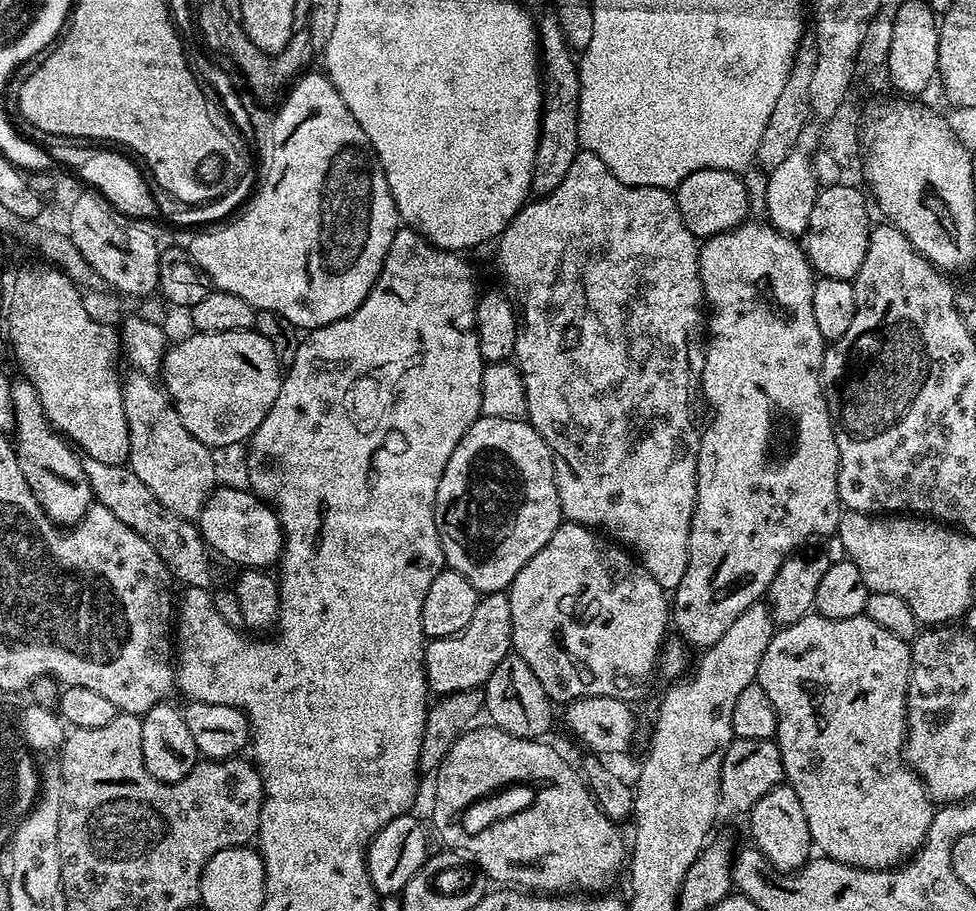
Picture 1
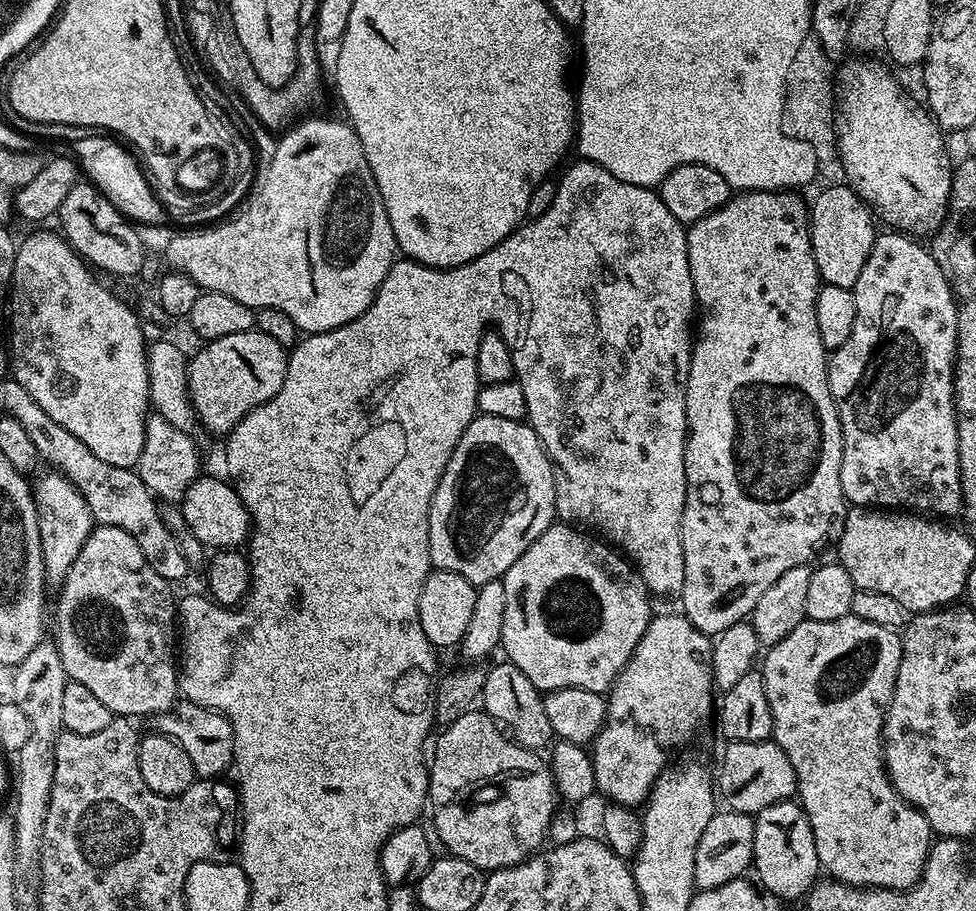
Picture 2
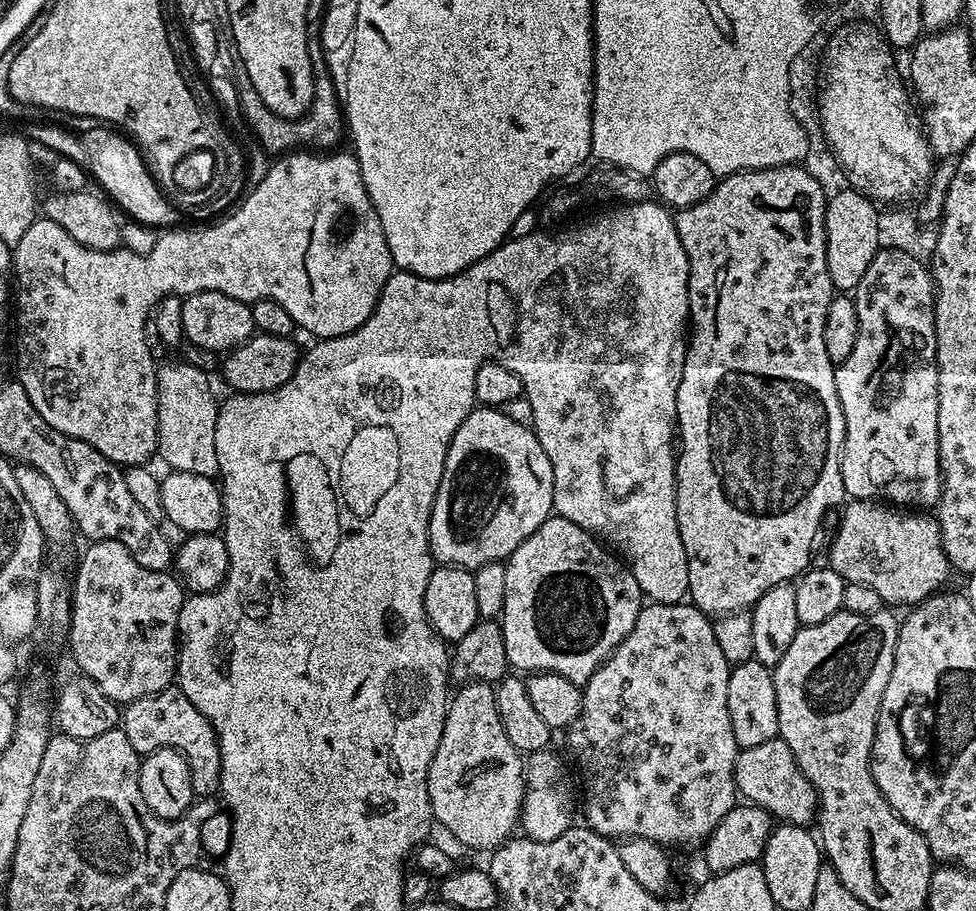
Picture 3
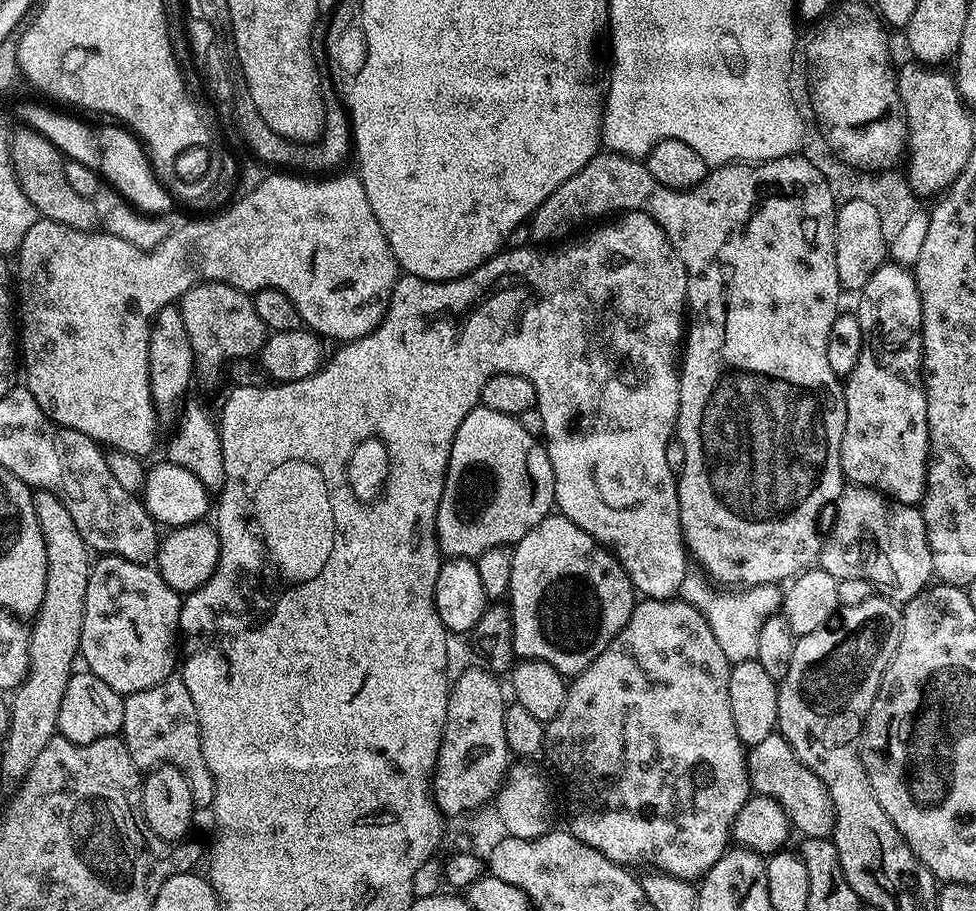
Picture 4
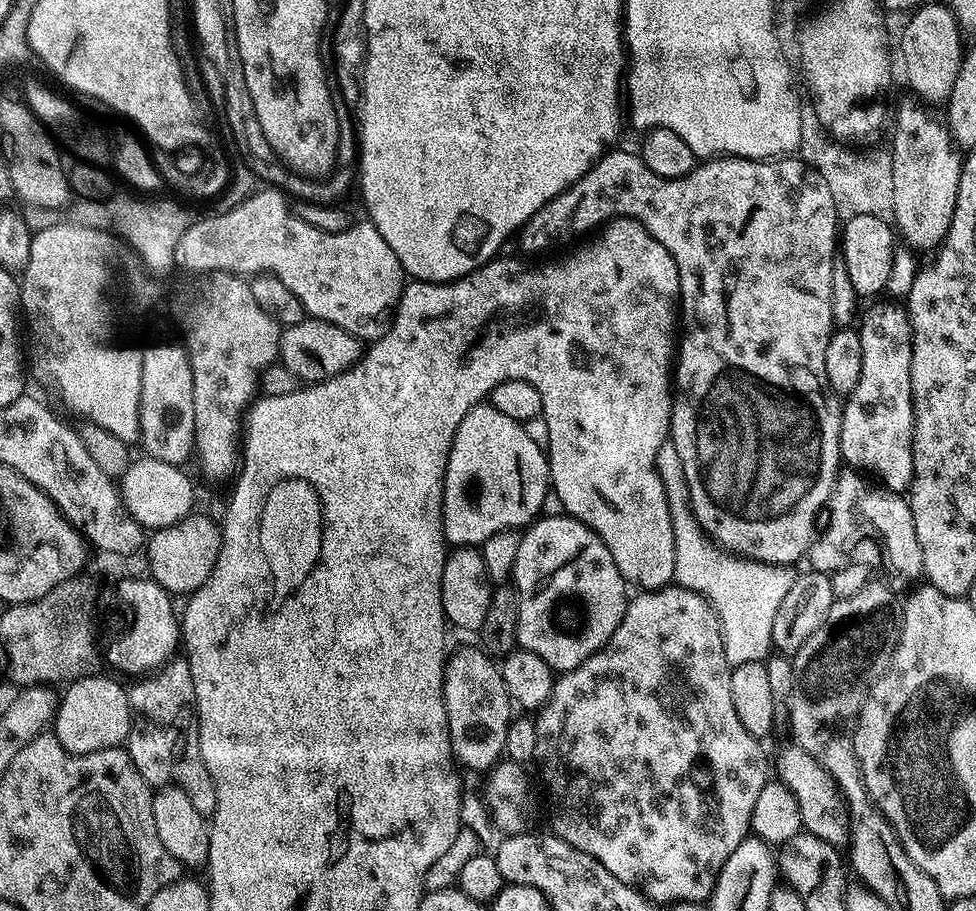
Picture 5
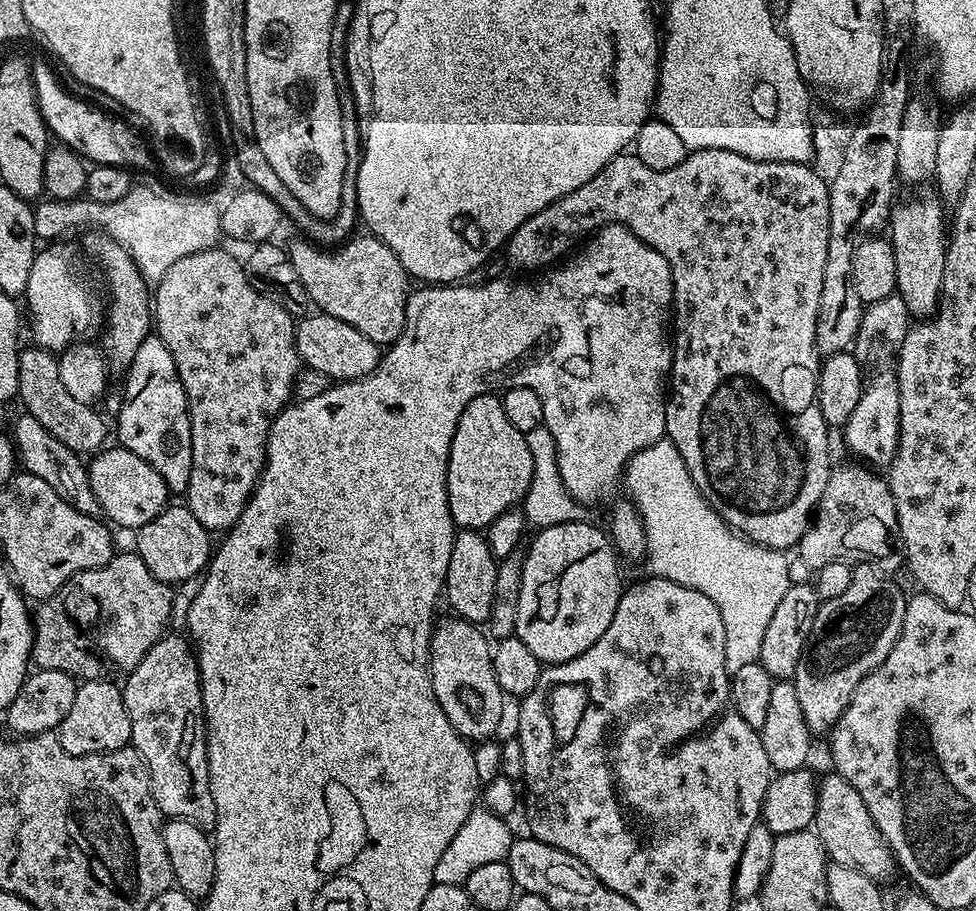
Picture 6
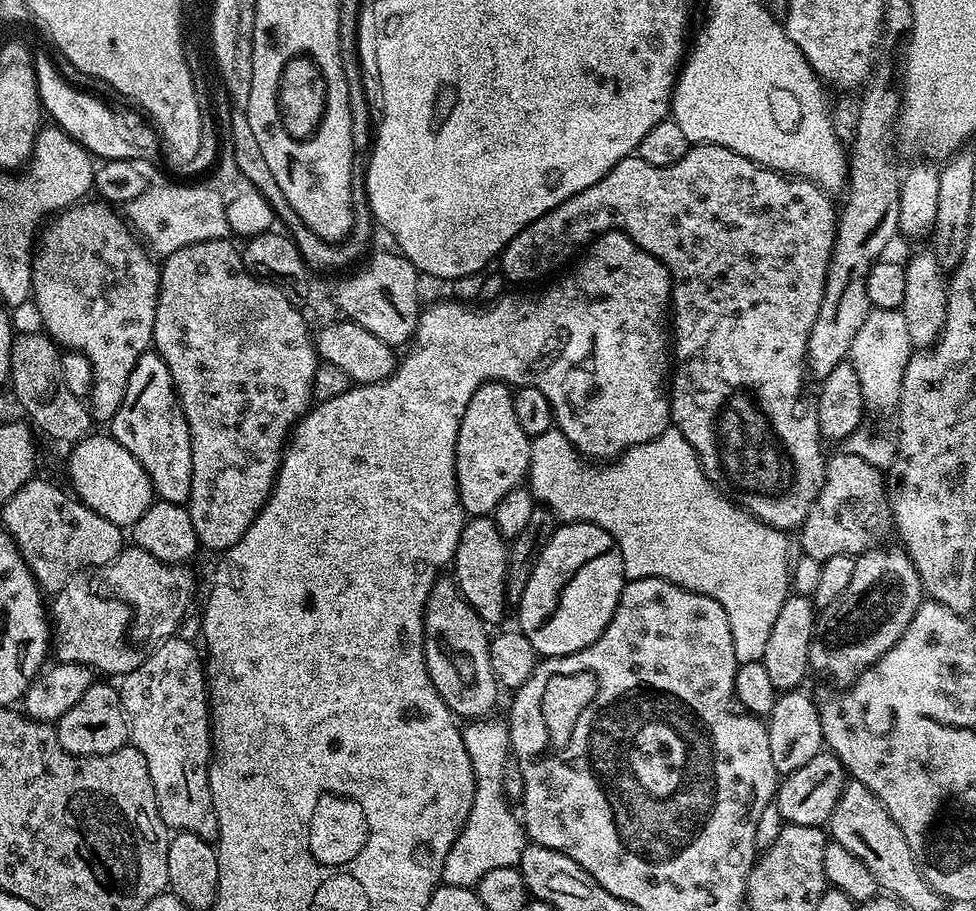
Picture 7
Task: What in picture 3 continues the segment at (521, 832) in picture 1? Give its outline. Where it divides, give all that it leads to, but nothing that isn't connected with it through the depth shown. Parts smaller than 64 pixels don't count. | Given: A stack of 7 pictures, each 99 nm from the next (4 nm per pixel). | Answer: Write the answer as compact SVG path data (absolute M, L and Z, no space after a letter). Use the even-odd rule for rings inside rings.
M488 682L457 687L448 706L442 742L438 742L438 750L428 771L428 797L435 823L439 827L441 824L458 843L468 848L499 848L513 835L512 827L516 828L521 819L525 767L525 757L512 745L510 738L506 738L506 730L502 730L502 718L498 718L496 709L495 687Z

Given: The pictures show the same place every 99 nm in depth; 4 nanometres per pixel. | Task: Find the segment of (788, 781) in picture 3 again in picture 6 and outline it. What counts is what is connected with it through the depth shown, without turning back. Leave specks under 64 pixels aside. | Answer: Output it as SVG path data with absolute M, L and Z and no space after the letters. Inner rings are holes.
M831 774L819 781L818 791L816 793L816 819L814 821L814 831L824 843L824 851L827 852L829 861L847 862L862 871L872 880L885 882L892 876L892 871L897 871L898 865L896 857L892 854L892 849L884 842L884 836L878 830L874 818L870 818L870 810L866 810L866 802L862 802L862 794L850 786L843 776Z

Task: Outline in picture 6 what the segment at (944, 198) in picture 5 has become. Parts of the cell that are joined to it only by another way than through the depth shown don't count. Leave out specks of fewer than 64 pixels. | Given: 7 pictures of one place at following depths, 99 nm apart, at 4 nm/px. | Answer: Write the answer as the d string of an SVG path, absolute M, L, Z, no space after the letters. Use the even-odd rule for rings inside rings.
M939 195L916 196L905 204L897 203L891 212L890 243L896 263L896 292L904 299L912 318L931 318L940 307L940 291L944 281L946 251L945 205Z

